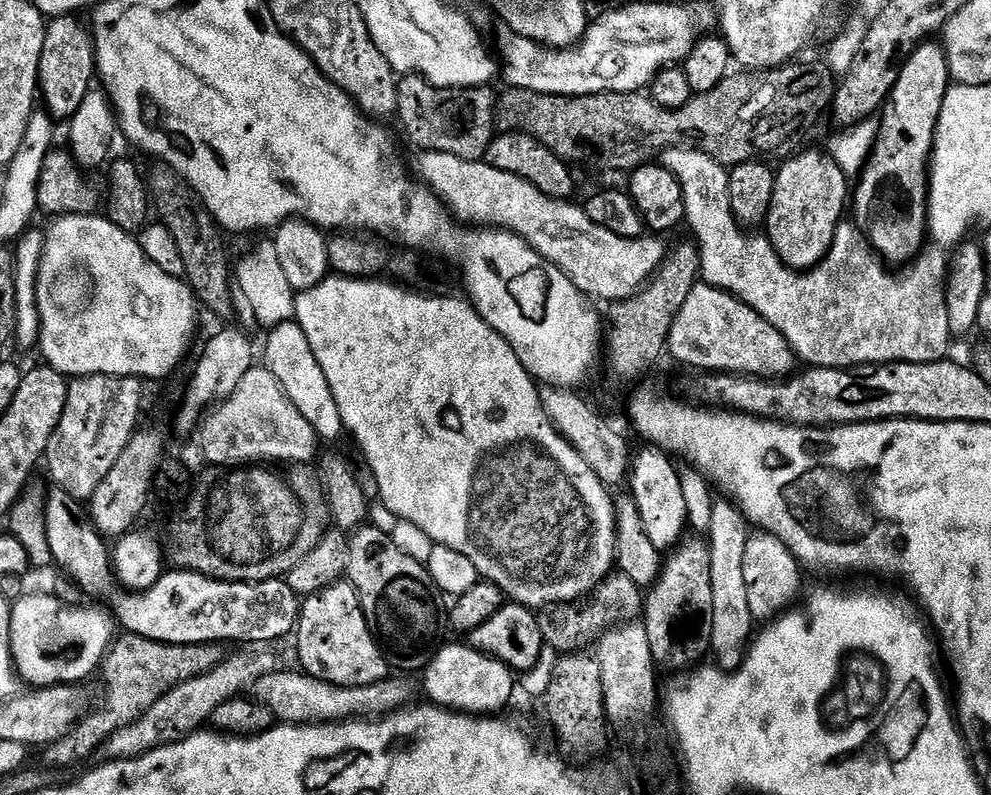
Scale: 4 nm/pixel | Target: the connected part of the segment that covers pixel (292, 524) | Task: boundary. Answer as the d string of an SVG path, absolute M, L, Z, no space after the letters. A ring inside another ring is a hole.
M218 466L218 482L212 484L206 514L196 528L202 528L208 550L222 556L224 562L266 562L286 551L302 526L302 510L283 475L275 476L264 466Z

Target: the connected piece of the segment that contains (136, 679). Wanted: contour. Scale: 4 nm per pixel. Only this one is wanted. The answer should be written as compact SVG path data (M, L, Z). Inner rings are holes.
M124 634L109 647L104 657L104 701L93 707L60 740L43 749L44 760L56 768L68 768L80 764L99 753L104 744L123 727L143 718L156 703L178 684L184 684L196 676L207 676L225 659L219 643L164 644L145 636ZM96 708L96 709L95 709Z

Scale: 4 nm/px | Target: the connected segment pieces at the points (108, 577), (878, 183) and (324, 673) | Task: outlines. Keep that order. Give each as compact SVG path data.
M52 490L48 492L48 513L46 526L50 538L50 550L53 561L61 564L78 583L84 587L88 596L104 596L114 585L114 560L104 549L105 537L97 532L92 524L92 517L85 505L68 492Z
M936 42L928 43L921 43L900 65L896 83L882 108L884 117L878 120L870 155L859 173L860 185L854 188L855 223L866 233L871 247L886 260L893 260L896 266L909 261L926 242L926 208L923 203L908 200L908 188L923 189L927 183L936 120L950 87L943 47Z
M337 582L307 597L300 610L295 636L299 667L316 680L325 680L327 684L343 688L357 688L389 679L389 657L368 623L353 584Z

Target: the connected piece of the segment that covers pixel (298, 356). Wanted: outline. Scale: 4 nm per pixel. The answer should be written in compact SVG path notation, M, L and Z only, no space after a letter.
M289 322L271 329L270 336L272 336L270 367L274 378L278 378L282 390L290 398L290 402L294 402L298 414L302 414L302 418L310 422L310 426L321 441L338 439L340 432L345 431L345 426L338 414L338 406L334 402L326 378L310 350L310 344L306 342L306 334L299 324Z

